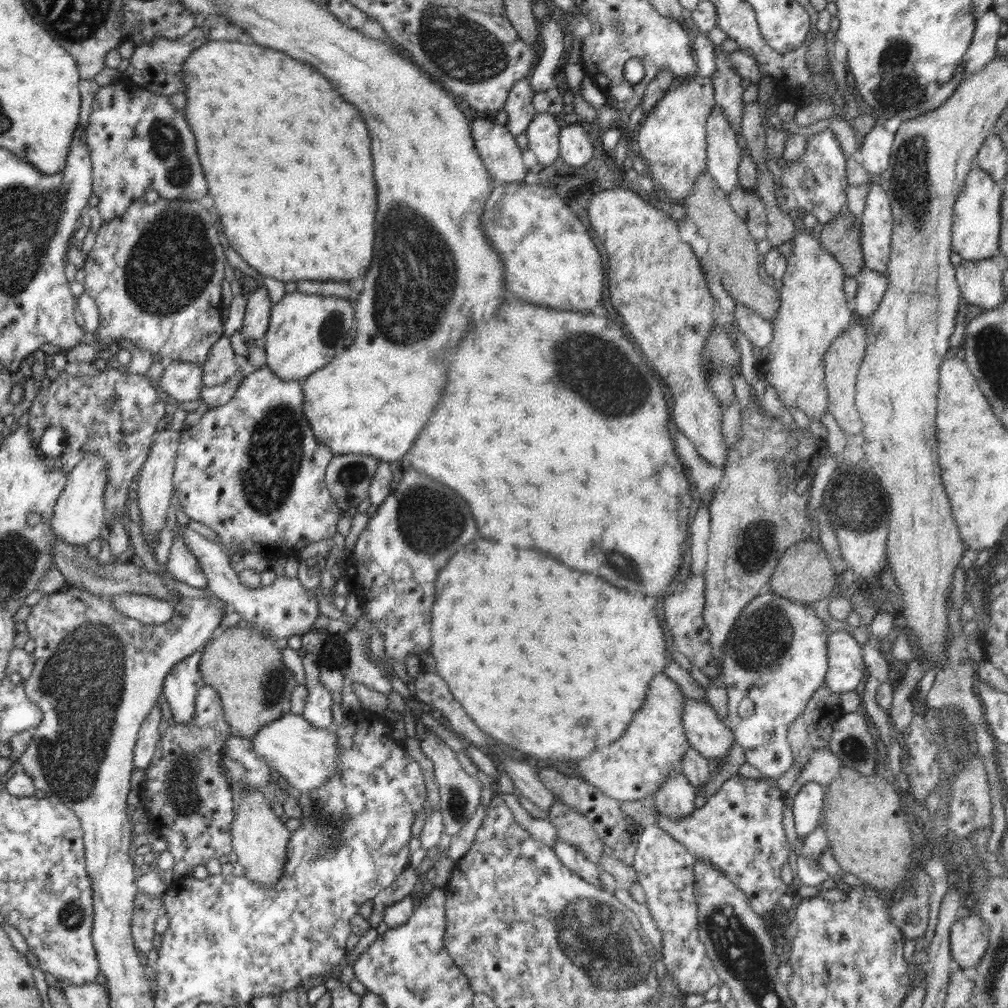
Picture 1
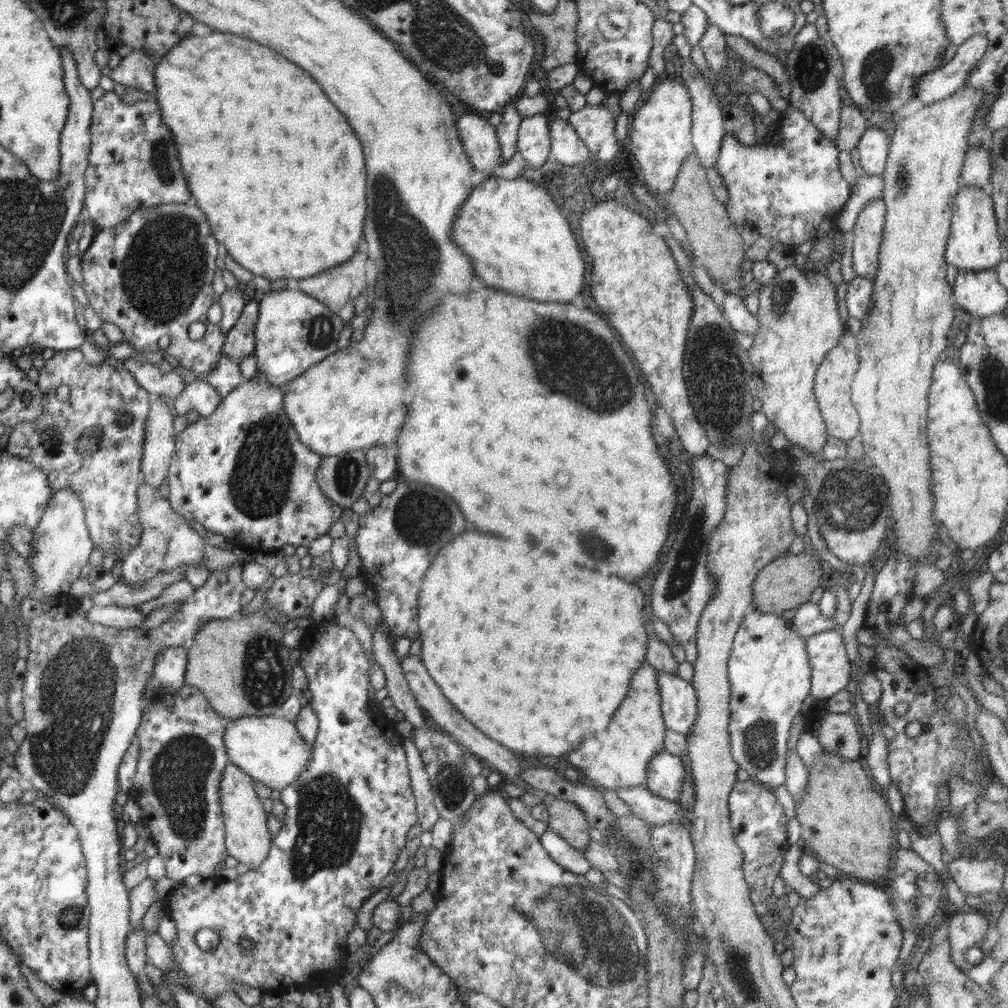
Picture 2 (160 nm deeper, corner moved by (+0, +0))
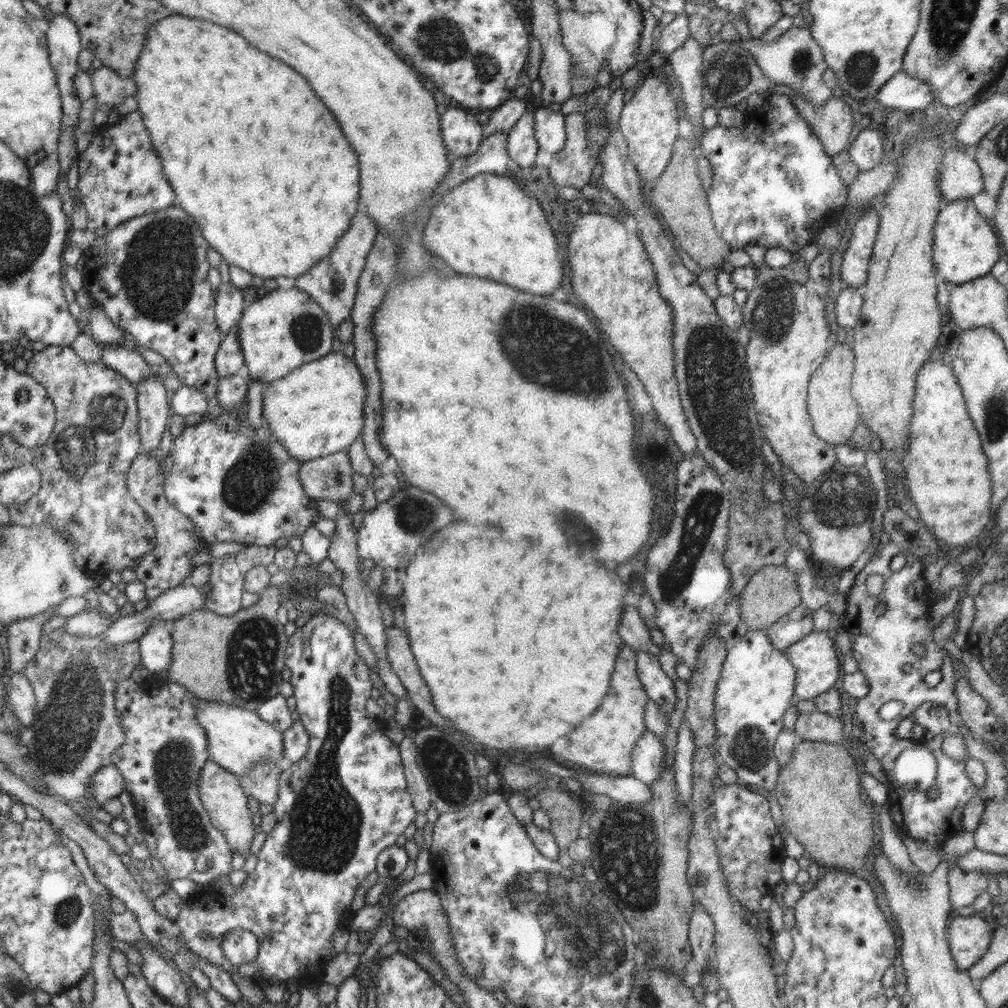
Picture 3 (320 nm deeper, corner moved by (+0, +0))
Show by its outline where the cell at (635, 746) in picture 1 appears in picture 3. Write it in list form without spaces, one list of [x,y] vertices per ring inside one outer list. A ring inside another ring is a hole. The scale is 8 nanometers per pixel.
[[[624,645],[617,654],[610,690],[604,697],[604,704],[582,722],[578,722],[578,730],[572,736],[564,736],[552,742],[550,752],[558,754],[562,759],[579,764],[586,771],[594,771],[602,775],[626,776],[631,774],[631,752],[647,729],[644,720],[644,707],[650,699],[644,685],[638,680],[636,672],[636,650]]]

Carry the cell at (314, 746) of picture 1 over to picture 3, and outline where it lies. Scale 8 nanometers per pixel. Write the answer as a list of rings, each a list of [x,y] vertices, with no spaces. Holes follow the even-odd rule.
[[[212,699],[202,701],[195,712],[195,719],[207,732],[207,749],[212,762],[239,777],[247,775],[258,761],[274,761],[283,770],[287,765],[283,751],[283,732],[262,720],[256,711]]]

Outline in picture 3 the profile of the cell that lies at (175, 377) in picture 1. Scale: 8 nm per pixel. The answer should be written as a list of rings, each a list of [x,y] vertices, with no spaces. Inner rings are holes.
[[[102,346],[102,362],[116,370],[136,387],[148,376],[156,376],[156,371],[135,350],[124,346]]]

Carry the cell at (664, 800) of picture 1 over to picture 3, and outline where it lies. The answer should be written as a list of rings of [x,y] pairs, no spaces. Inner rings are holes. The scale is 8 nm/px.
[[[646,729],[631,752],[631,775],[650,786],[665,769],[665,746],[652,731]]]

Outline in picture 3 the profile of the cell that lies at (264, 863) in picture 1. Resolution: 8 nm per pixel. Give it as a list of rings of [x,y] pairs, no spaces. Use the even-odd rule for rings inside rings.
[[[210,759],[204,763],[200,775],[200,801],[208,811],[208,817],[212,821],[212,826],[218,829],[226,838],[230,850],[233,854],[244,854],[245,850],[251,848],[252,842],[258,829],[253,826],[252,818],[254,814],[248,808],[248,798],[243,792],[240,785],[239,776],[228,772],[219,764],[212,762]]]

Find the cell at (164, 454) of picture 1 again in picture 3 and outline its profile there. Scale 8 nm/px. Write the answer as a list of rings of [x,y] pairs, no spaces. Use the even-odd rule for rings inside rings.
[[[157,375],[148,376],[136,388],[141,450],[148,454],[159,452],[162,432],[169,425],[169,417],[172,414],[165,384]]]

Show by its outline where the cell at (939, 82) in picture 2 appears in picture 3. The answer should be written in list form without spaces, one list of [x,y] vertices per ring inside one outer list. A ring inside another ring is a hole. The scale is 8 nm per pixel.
[[[897,72],[871,100],[877,100],[881,108],[896,112],[924,110],[935,105],[931,86],[924,80],[912,78],[905,72]]]

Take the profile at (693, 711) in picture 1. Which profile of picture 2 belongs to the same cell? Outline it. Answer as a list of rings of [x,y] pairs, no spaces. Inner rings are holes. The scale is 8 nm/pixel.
[[[658,671],[660,712],[668,729],[686,735],[692,730],[697,715],[697,696],[692,683]]]

